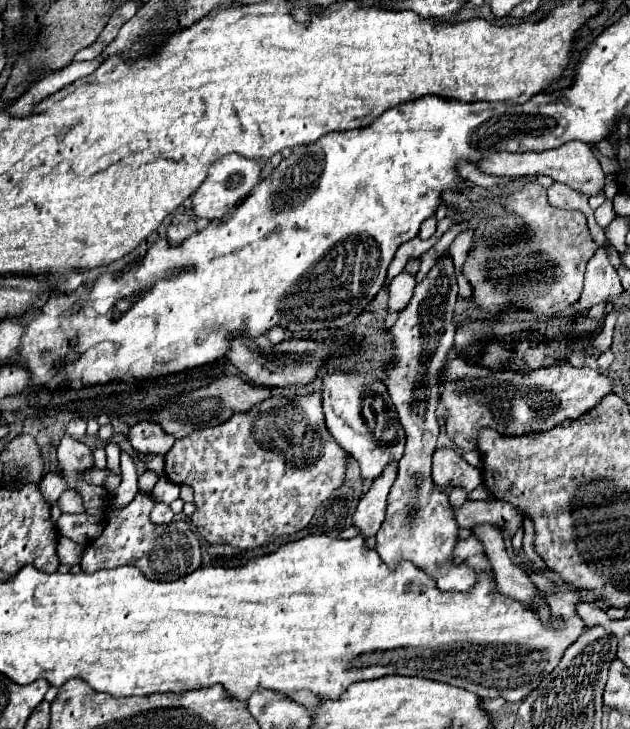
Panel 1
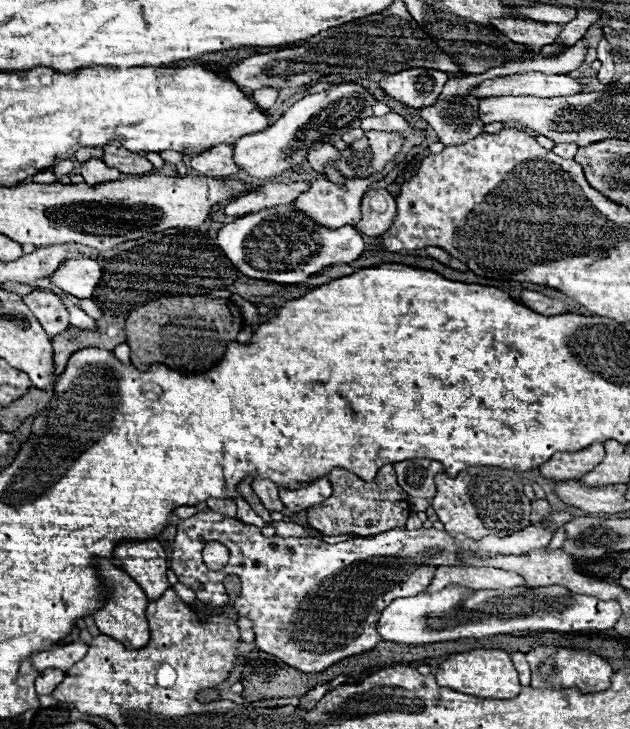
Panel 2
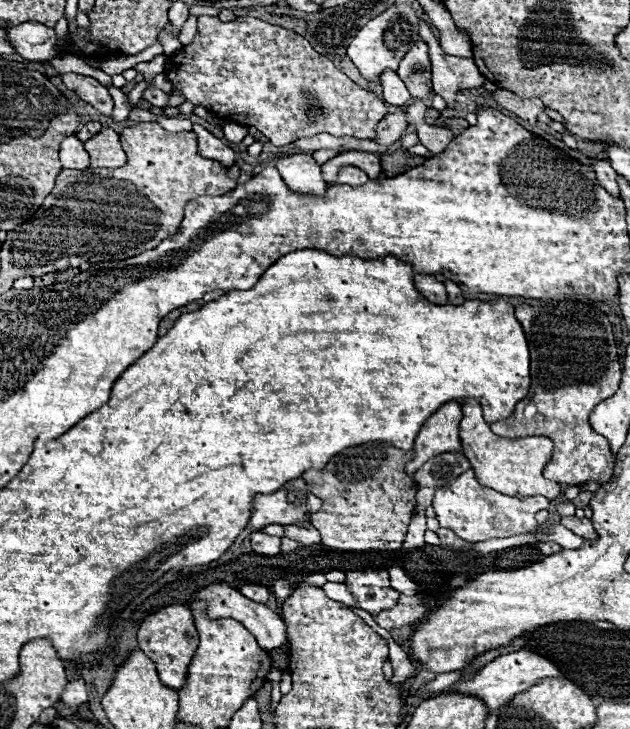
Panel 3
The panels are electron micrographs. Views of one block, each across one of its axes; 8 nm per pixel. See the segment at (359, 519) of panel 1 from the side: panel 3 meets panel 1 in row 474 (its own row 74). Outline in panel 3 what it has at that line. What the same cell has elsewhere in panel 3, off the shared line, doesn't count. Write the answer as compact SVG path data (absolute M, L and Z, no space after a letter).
M384 70L380 74L380 86L384 90L384 102L386 104L394 104L394 106L402 106L406 104L412 96L408 94L404 82L398 78L398 74L394 70Z

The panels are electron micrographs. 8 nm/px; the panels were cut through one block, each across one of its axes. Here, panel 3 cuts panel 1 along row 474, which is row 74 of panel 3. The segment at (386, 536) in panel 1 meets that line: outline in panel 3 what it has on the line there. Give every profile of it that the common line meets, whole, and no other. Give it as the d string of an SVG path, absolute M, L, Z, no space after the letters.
M418 40L410 48L410 52L402 58L400 68L396 72L404 80L412 98L426 100L432 94L430 58L428 58L428 46L426 46L424 40Z

